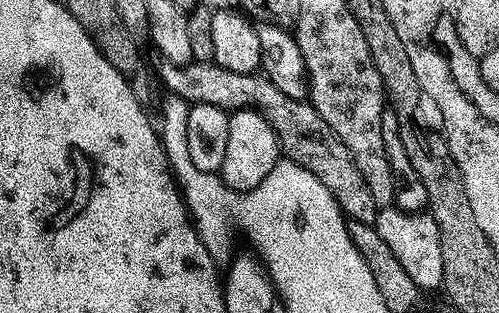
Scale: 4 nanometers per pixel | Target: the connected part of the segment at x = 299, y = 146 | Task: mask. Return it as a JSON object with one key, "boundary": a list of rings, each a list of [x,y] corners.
{"boundary":[[[192,60],[187,65],[165,63],[162,66],[161,81],[166,85],[164,88],[168,92],[179,95],[185,101],[188,101],[190,105],[214,105],[226,111],[246,107],[258,109],[267,119],[267,123],[271,123],[277,141],[281,145],[282,154],[288,160],[299,163],[299,167],[305,167],[307,171],[311,171],[311,175],[315,175],[315,179],[319,179],[319,183],[323,183],[323,187],[327,187],[327,191],[331,191],[331,195],[337,200],[342,213],[345,214],[348,220],[367,223],[368,225],[376,222],[378,207],[375,199],[371,199],[371,191],[367,191],[367,183],[363,183],[363,175],[359,175],[359,167],[355,167],[347,147],[343,147],[343,143],[333,134],[331,127],[327,127],[327,123],[323,123],[319,111],[315,111],[308,100],[296,101],[287,95],[283,95],[283,91],[279,91],[279,87],[275,87],[275,83],[271,83],[260,72],[240,73],[239,71],[227,71],[213,61]]]}

